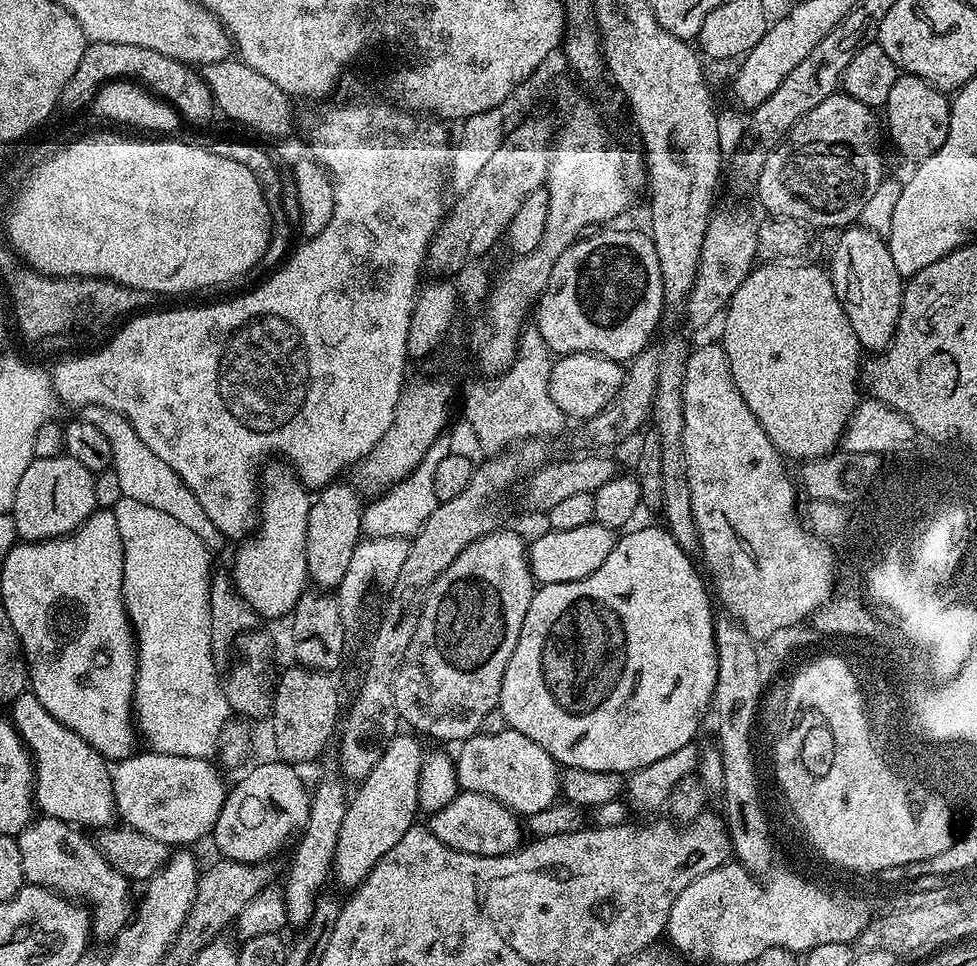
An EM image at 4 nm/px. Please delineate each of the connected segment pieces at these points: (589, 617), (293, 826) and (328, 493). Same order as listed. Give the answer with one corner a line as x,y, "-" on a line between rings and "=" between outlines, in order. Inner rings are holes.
633,527
625,531
617,539
614,550
610,550
606,562
602,562
602,566
598,566
594,574
574,582
542,584
533,591
530,610
526,610
526,622
522,622
522,634
518,634
514,654
510,654
510,662
502,678
498,707
511,731
526,734
526,738
538,742
538,746
542,746
542,750
546,750
546,754
553,756
557,765
564,768
631,774
638,768
650,766
658,762
658,758
666,758
666,754
674,754
682,750
682,746
693,743
697,739
696,731
700,728
700,715
711,705
718,678
716,620
712,616
713,597
705,577
696,573
696,568
688,557
691,555
682,546
678,546
678,542
674,542
667,527
659,527
=
287,762
260,764
252,768
224,797
218,822
212,827
211,839
216,839
219,855
225,860
247,864
271,861
272,855
297,834
303,832
312,797
297,769
=
333,482
327,488
319,489
310,506
306,526
308,579
324,590
339,589
342,577
350,566
350,558
362,539
360,528
365,505
360,502
361,493
355,487
352,489
350,485
340,483

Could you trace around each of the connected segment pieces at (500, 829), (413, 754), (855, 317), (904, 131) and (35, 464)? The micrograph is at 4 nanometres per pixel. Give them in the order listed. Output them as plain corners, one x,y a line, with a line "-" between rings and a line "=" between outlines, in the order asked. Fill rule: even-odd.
463,790
457,791
456,796
446,806
442,806
437,812
431,813
430,827
447,848
453,848
455,852
465,852
475,856
505,856
507,852
515,852
521,847
520,828
522,832
522,820
515,812
511,812
502,802
490,798
486,794
474,794
=
415,735
412,736
393,736
384,746
378,766
374,766
374,770
359,781
357,788
360,789
351,793
346,818
342,818
342,828
338,830
338,844
332,862
334,880
347,890
355,890
370,870
374,870
376,863
391,848
398,846
402,834
417,823
416,812
420,808
418,778
426,748
419,744
421,741
=
848,226
839,233
832,248
830,275
838,302
854,326
861,349
879,354
892,343
904,297
905,281
890,258
887,239
863,226
=
907,74
897,75
882,112
883,115
888,115
888,132
892,135
897,150
902,155
909,156
912,162
932,156
940,149
942,142
946,142
952,105
945,93
939,92
934,85
922,78
=
66,454
51,456
50,458
33,459
30,466
26,466
26,474
22,474
22,479
18,482
16,497
12,503
11,515
16,523
16,534
21,541
30,540
51,540
53,538
63,538
71,536
76,529
90,518
90,514
97,509
95,502
94,488
96,477
82,462
74,462

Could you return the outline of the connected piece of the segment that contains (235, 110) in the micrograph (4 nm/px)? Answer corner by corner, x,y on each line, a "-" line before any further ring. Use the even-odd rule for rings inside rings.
239,58
219,60
203,65
202,75
217,109
236,124
245,124
264,136
284,136
292,128
292,104
288,93
274,86
270,78
258,74
-
292,103
292,104
291,104

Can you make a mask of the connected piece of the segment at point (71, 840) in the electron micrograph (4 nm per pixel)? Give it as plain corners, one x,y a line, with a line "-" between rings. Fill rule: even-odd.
41,815
33,819
32,823
22,829
20,835
16,837
18,850
22,853
22,874
27,883
40,884
76,902
86,902
87,907
94,910
95,939
108,942
115,938
123,928
128,927
129,919
133,915
134,900
128,897
130,881
121,872
114,870
114,866
110,866
110,862
106,862
104,855
96,849
95,843
89,837
87,840
83,835
87,836
79,827
62,822
53,816

